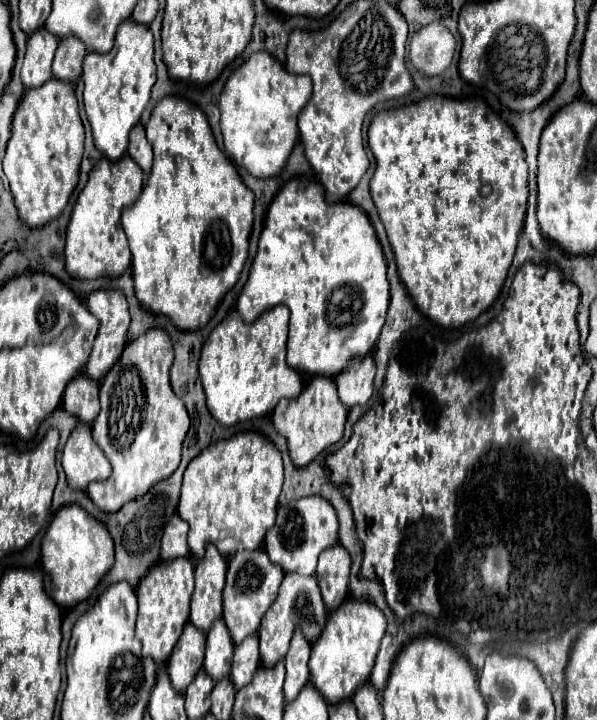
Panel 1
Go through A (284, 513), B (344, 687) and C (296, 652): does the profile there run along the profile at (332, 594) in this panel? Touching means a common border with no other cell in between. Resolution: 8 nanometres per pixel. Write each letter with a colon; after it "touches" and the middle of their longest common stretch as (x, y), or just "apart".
A: touches (320, 554)
B: touches (340, 604)
C: apart

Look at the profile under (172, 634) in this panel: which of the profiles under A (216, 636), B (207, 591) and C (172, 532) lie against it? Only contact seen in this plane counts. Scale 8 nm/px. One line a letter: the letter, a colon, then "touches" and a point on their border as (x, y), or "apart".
A: apart
B: touches (193, 590)
C: touches (175, 559)

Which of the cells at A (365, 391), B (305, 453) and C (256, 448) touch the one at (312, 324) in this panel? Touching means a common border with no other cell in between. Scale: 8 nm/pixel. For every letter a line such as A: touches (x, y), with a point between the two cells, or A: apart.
A: touches (349, 363)
B: touches (325, 375)
C: apart

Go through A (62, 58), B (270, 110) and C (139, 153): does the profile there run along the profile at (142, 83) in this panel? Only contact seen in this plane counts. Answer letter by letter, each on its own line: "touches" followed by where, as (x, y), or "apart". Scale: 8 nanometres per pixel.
A: touches (81, 65)
B: apart
C: touches (128, 137)

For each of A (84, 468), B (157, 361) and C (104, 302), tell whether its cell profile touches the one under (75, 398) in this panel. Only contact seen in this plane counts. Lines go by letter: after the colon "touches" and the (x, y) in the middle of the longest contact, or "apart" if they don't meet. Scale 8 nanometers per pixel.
A: touches (85, 423)
B: touches (99, 404)
C: touches (89, 377)

